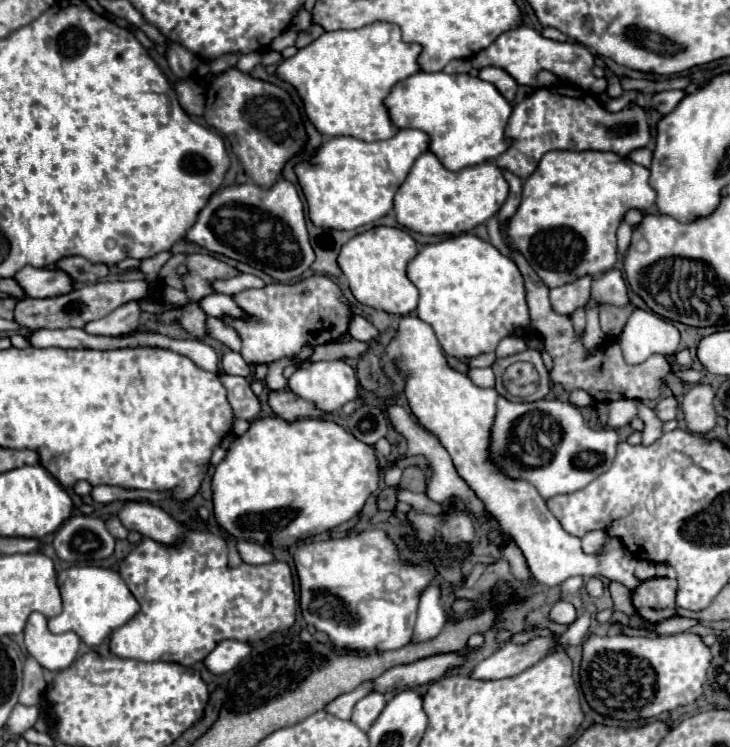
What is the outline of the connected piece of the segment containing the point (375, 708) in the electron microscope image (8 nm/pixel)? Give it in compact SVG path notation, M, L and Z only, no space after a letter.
M368 693L354 705L352 723L356 723L362 731L368 731L368 727L372 727L372 723L378 719L384 705L386 705L386 699L382 693Z

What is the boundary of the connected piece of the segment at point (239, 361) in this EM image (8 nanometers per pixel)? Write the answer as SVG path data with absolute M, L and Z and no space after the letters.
M226 351L222 357L222 371L228 375L240 375L240 377L250 377L252 369L248 363L242 359L240 353L236 351Z

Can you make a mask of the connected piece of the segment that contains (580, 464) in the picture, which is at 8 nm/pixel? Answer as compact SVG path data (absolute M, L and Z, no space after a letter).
M498 397L496 419L490 431L490 461L510 479L522 479L536 487L536 491L548 499L560 493L572 493L586 487L598 475L602 475L614 461L618 447L618 435L614 429L590 429L576 405L558 399L540 399L534 403L514 403L506 397Z

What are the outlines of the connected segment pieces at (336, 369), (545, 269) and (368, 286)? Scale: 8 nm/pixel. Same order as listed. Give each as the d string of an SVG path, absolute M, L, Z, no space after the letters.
M316 361L308 369L298 369L288 379L288 385L290 391L328 413L356 399L360 389L356 371L346 361Z
M550 151L542 157L538 169L526 179L522 203L516 215L506 225L506 243L518 249L532 269L548 287L572 283L584 275L594 277L606 273L616 263L616 229L628 209L648 213L654 207L656 193L648 185L650 171L634 161L622 159L616 153L600 151Z
M374 227L352 237L340 251L338 263L358 303L386 313L410 315L418 305L418 289L406 275L406 265L418 255L418 243L410 233L396 227Z

